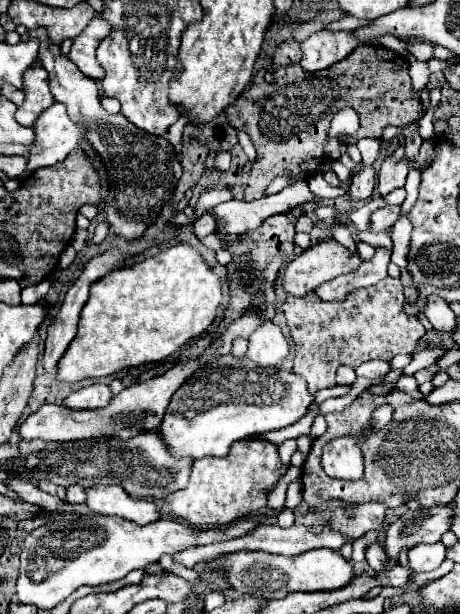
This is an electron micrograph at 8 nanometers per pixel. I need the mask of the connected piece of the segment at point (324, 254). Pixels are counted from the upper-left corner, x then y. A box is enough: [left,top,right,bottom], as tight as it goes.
[285,238,361,294]

